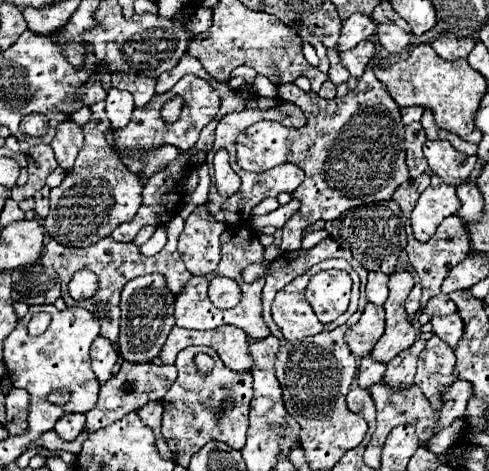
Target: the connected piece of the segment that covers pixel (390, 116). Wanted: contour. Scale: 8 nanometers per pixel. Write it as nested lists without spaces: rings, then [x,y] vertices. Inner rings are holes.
[[[376,50],[373,60],[367,64],[365,74],[359,78],[359,84],[355,92],[349,92],[343,98],[325,100],[317,92],[303,92],[295,84],[281,84],[279,96],[285,100],[295,102],[301,110],[305,110],[307,126],[299,130],[289,130],[281,124],[253,124],[237,138],[237,164],[246,171],[260,173],[275,166],[291,162],[297,166],[303,166],[305,180],[303,184],[293,192],[293,198],[301,202],[301,208],[285,222],[283,226],[283,242],[281,252],[293,252],[301,248],[301,236],[303,230],[317,222],[317,220],[335,220],[339,214],[343,214],[349,208],[389,200],[393,192],[409,180],[409,168],[405,164],[405,124],[401,122],[401,108],[397,102],[389,96],[387,88],[377,80],[375,66],[379,68],[383,64],[381,54]]]

